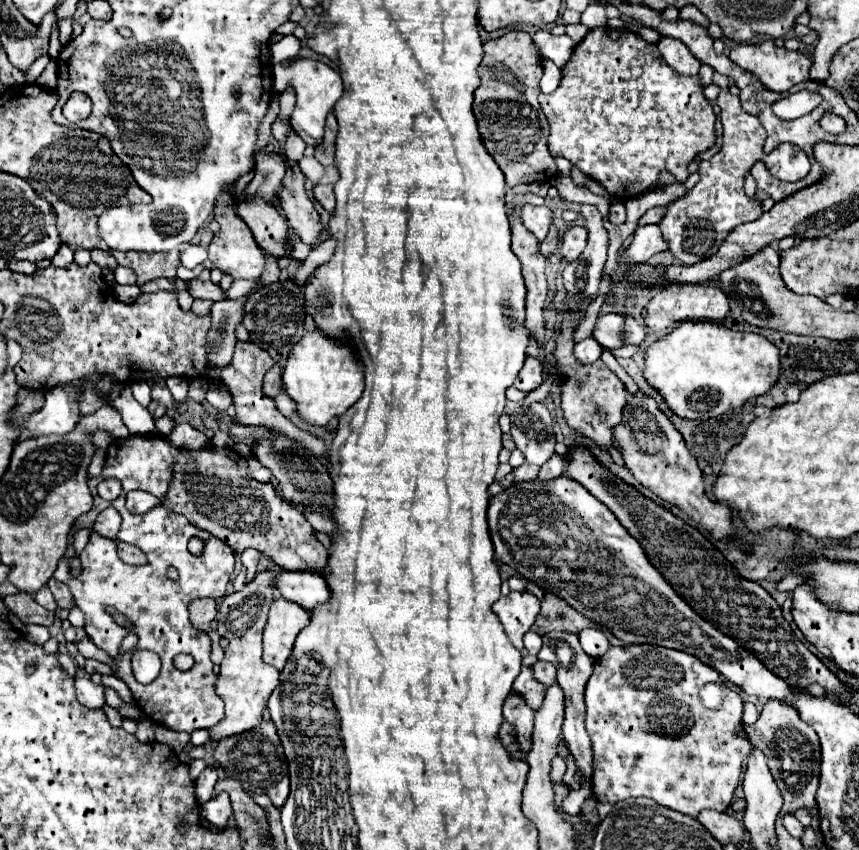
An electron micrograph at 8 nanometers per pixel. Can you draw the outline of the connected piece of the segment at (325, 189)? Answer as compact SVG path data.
M316 184L314 186L314 198L322 204L322 208L326 212L332 212L336 202L334 202L334 192L332 192L332 186L330 184Z

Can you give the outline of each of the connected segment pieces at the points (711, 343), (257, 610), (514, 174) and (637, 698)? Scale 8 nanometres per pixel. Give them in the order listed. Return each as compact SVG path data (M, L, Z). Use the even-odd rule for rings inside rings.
M680 322L670 334L656 340L646 350L646 382L664 398L668 408L682 420L710 420L728 410L744 406L750 398L762 396L776 384L780 370L778 348L760 334L734 332L714 322Z
M276 572L256 574L256 578L246 584L242 592L226 596L218 608L216 632L220 634L220 638L228 638L230 644L224 650L224 660L220 664L220 674L214 688L216 694L224 700L226 716L210 730L210 740L218 742L222 738L252 730L256 724L260 724L262 712L268 708L268 698L280 682L280 672L262 662L262 632L268 620L268 608L276 596L272 578L276 578Z
M510 32L498 40L484 44L484 60L480 64L480 88L474 94L474 116L486 150L506 176L508 186L528 184L534 180L552 180L558 172L548 150L548 122L540 112L540 78L542 56L526 32Z
M610 646L604 656L594 660L594 672L586 684L586 730L594 748L592 792L598 802L616 804L632 796L646 796L688 816L698 816L706 808L718 812L730 808L734 790L740 784L742 764L748 752L752 752L752 744L744 740L744 734L734 734L742 724L742 698L722 686L720 704L708 708L700 698L700 690L706 684L720 684L720 674L712 666L702 664L686 652L662 646ZM612 712L616 712L616 728L608 728Z

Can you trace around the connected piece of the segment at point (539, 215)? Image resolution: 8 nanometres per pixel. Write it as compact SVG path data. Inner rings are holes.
M528 204L520 210L520 216L522 216L524 226L534 232L538 242L542 242L546 238L548 228L552 226L552 220L554 220L554 214L548 206L530 206Z

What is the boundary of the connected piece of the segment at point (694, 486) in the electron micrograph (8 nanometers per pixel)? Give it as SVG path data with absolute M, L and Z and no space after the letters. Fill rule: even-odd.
M638 394L636 402L624 408L624 420L620 426L614 428L614 432L626 468L644 488L652 490L658 498L678 506L694 522L706 528L716 540L728 540L736 534L736 528L732 526L730 506L722 502L712 502L706 496L702 472L696 464L696 458L688 452L684 438L676 432L668 416L660 412L658 404L652 398Z

